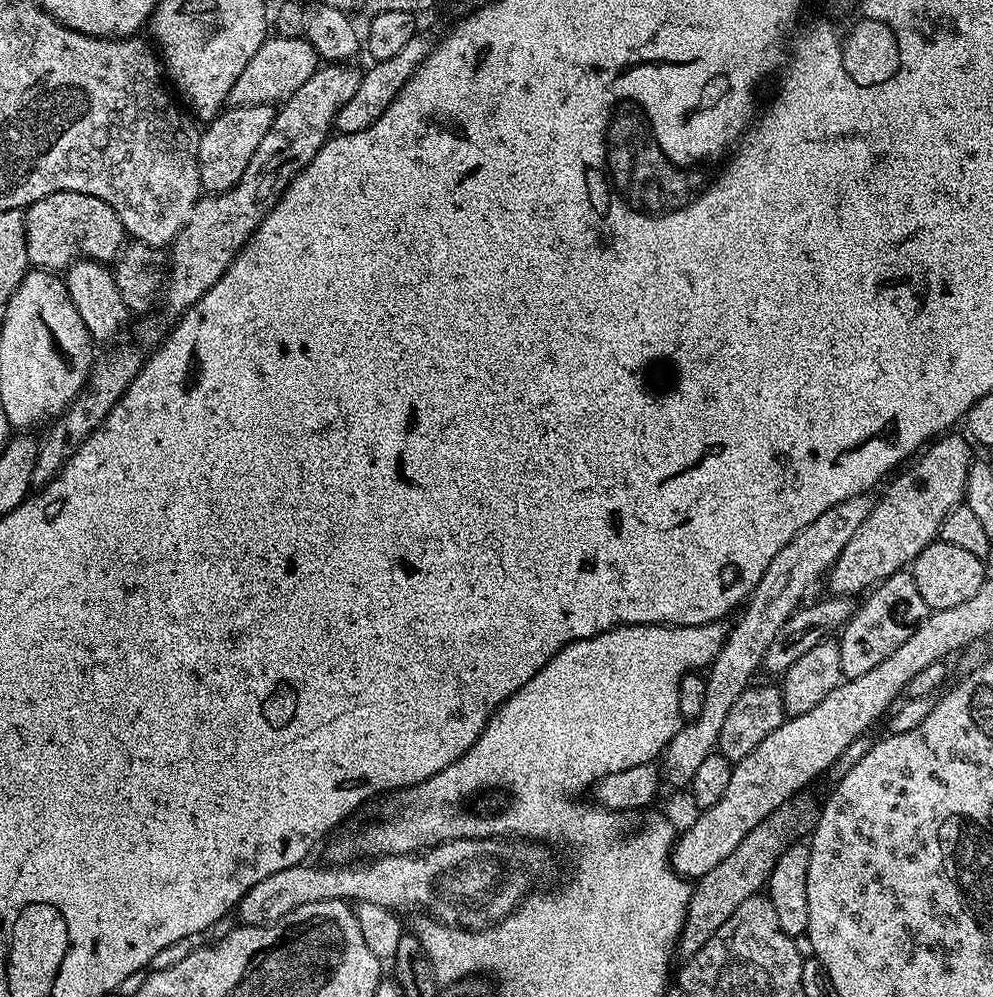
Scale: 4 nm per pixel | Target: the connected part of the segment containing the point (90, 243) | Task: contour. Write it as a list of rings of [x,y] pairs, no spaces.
[[[55,192],[37,204],[29,204],[24,212],[26,254],[36,270],[59,273],[75,260],[115,261],[126,243],[126,233],[118,214],[102,198],[77,192]]]

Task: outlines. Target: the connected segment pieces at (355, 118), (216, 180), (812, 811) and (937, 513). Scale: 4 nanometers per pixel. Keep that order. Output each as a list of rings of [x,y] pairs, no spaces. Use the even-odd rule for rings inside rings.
[[[418,34],[410,38],[410,42],[402,46],[402,51],[394,54],[394,58],[375,61],[371,65],[373,68],[361,75],[358,90],[354,90],[350,102],[346,102],[342,110],[338,110],[335,131],[346,136],[358,136],[362,130],[374,128],[379,120],[384,119],[384,113],[391,109],[394,98],[398,98],[402,86],[406,86],[408,79],[416,73],[418,66],[428,57],[433,47],[433,41],[428,41],[424,34]]]
[[[242,104],[225,107],[220,115],[207,121],[205,128],[208,129],[200,132],[198,146],[198,174],[205,193],[219,194],[239,182],[254,150],[258,150],[258,142],[266,138],[266,130],[270,130],[275,117],[276,108],[271,104]]]
[[[808,795],[793,796],[787,804],[774,810],[774,814],[758,822],[758,826],[754,826],[754,830],[750,830],[750,834],[742,838],[742,842],[729,857],[722,858],[722,862],[718,862],[718,866],[714,866],[710,874],[695,881],[678,941],[678,952],[679,955],[682,954],[681,957],[687,958],[698,954],[698,950],[702,950],[706,942],[710,942],[718,926],[722,926],[722,922],[726,922],[726,918],[730,918],[730,914],[734,914],[734,910],[738,910],[738,906],[746,902],[746,898],[757,895],[767,885],[768,876],[785,848],[807,837],[815,828],[820,820],[821,805],[818,800],[816,804],[815,798]]]
[[[944,434],[931,441],[915,457],[916,465],[909,472],[901,471],[895,477],[897,480],[885,490],[884,497],[873,503],[870,518],[866,518],[866,522],[858,526],[858,534],[854,534],[854,538],[846,542],[842,554],[838,554],[838,558],[826,573],[829,588],[827,591],[831,595],[853,597],[856,592],[867,593],[895,572],[905,571],[918,558],[918,554],[922,554],[924,547],[939,537],[942,518],[946,518],[946,514],[950,514],[950,510],[954,510],[965,499],[964,487],[968,481],[970,466],[974,463],[973,445],[963,435],[952,435]]]

